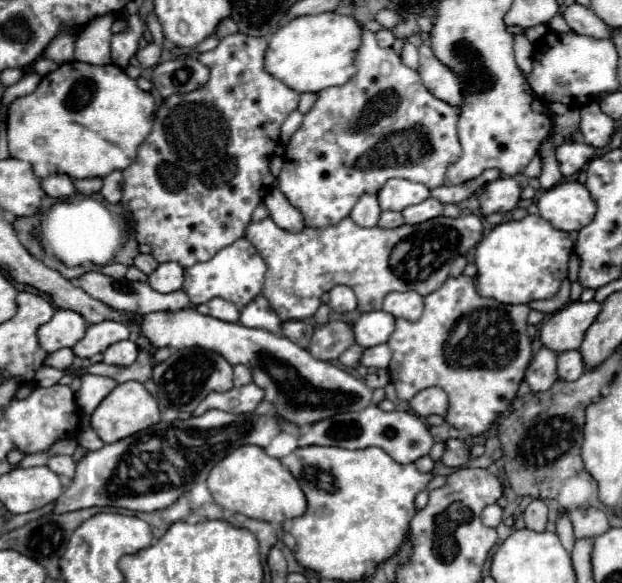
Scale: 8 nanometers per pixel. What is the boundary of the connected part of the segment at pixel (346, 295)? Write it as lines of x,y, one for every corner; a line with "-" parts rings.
337,285
329,291
329,307
337,313
347,313
353,311
357,307
357,297
355,293
345,287
345,285

